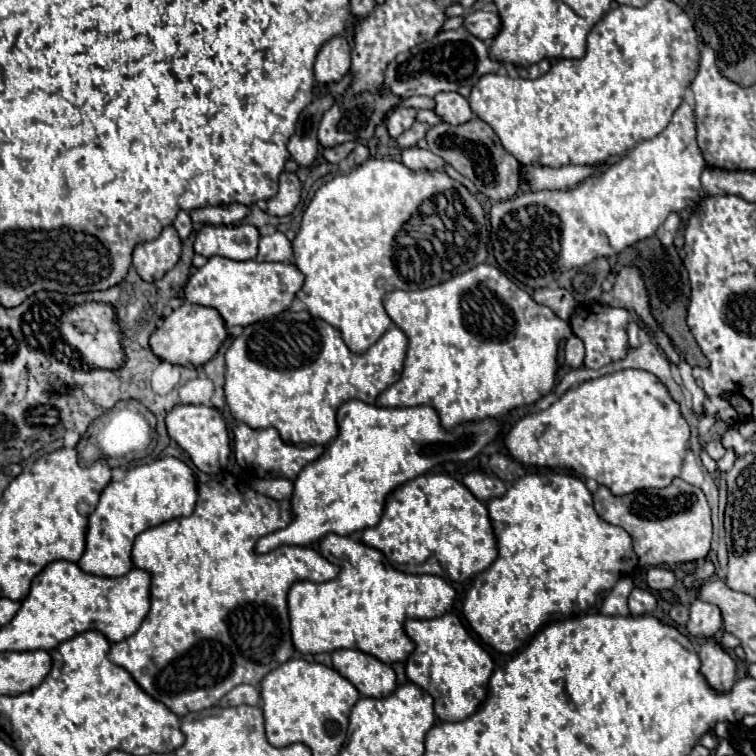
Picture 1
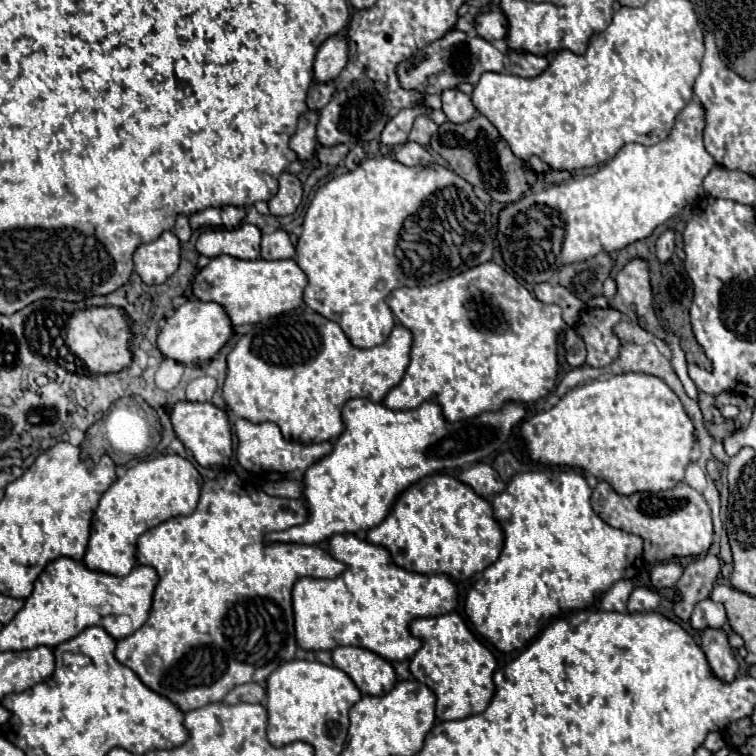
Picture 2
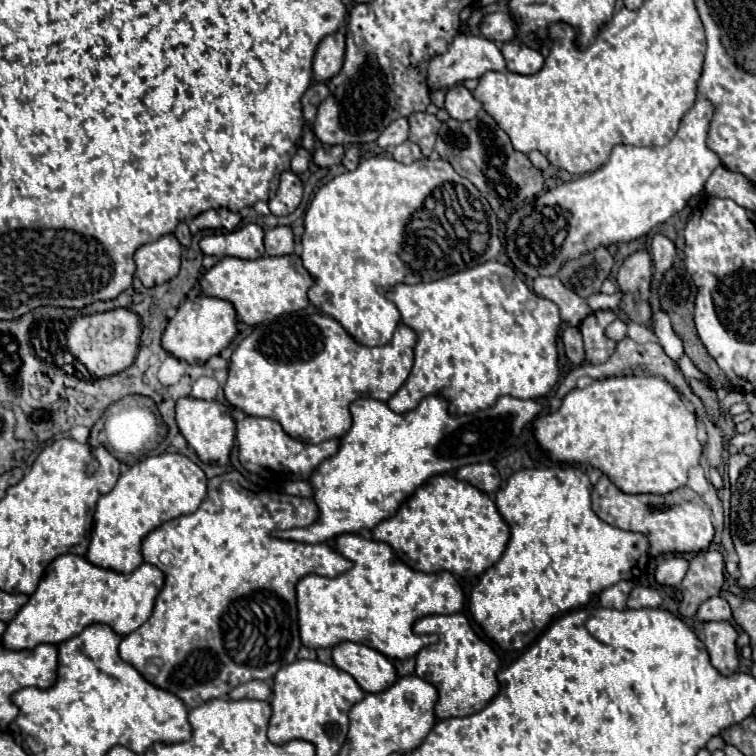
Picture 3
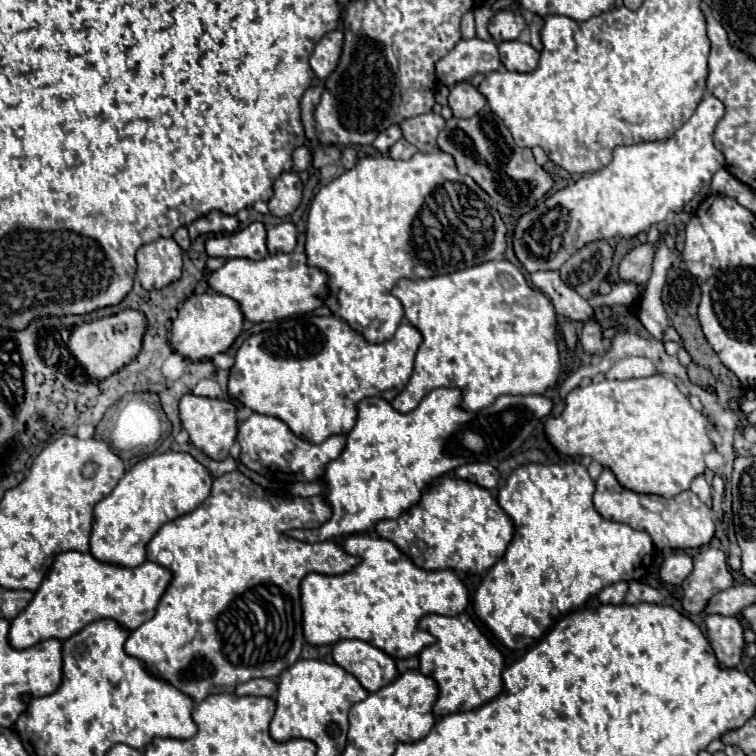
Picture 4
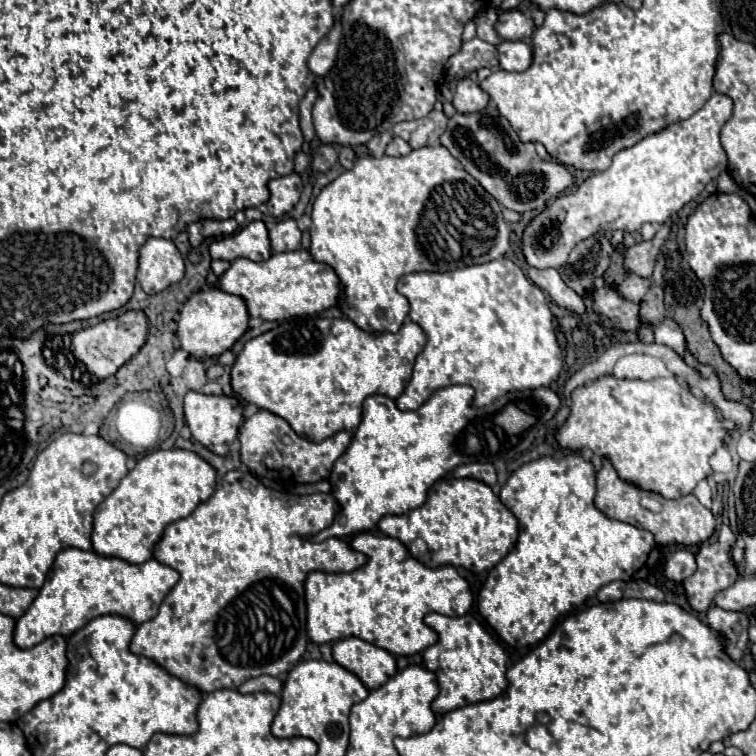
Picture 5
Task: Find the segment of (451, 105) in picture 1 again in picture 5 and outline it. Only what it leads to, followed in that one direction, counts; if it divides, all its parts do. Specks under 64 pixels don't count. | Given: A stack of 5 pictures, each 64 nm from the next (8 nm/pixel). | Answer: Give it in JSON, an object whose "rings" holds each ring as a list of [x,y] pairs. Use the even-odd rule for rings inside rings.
{"rings":[[[464,76],[456,84],[456,94],[452,104],[458,112],[478,112],[488,104],[488,100],[490,96],[480,88],[480,84],[470,76]]]}

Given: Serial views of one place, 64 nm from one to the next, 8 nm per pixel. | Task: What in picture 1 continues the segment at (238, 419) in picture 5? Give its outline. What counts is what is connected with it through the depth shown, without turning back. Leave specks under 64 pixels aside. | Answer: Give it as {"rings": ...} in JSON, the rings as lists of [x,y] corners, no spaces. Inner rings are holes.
{"rings":[[[178,404],[166,416],[166,426],[168,426],[168,434],[190,454],[190,458],[198,470],[208,472],[208,474],[216,474],[218,470],[222,470],[228,464],[228,458],[232,452],[230,450],[230,436],[226,430],[226,422],[216,408],[202,406],[202,404],[198,404],[198,406]]]}

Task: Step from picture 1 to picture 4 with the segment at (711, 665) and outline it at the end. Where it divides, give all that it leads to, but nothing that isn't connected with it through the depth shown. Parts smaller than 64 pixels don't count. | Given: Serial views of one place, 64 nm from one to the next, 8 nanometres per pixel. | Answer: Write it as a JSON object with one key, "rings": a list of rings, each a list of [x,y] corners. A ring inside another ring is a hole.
{"rings":[[[708,616],[706,634],[718,656],[720,666],[738,666],[744,652],[744,628],[738,616]]]}

